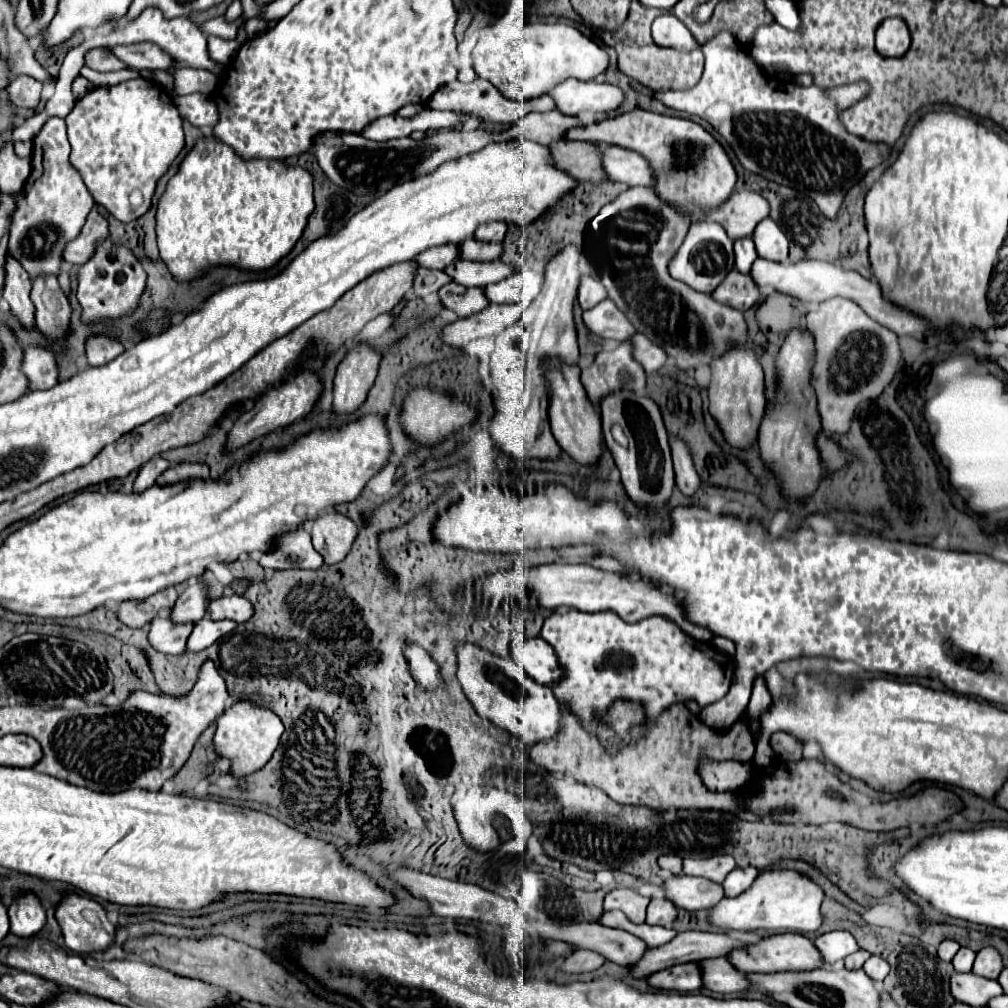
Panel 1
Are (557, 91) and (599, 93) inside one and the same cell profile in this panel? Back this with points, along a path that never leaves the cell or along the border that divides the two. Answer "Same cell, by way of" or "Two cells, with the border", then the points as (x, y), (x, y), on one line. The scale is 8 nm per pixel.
Same cell, by way of (578, 97)

